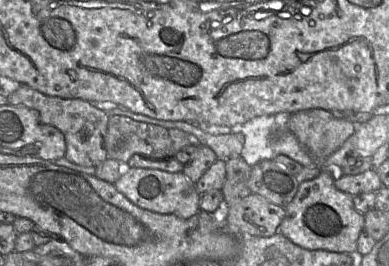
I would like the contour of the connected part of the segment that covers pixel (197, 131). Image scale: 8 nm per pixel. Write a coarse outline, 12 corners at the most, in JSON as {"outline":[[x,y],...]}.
{"outline":[[174,121],[197,145],[213,150],[217,159],[238,157],[244,135],[238,130],[212,134],[187,121]]}

